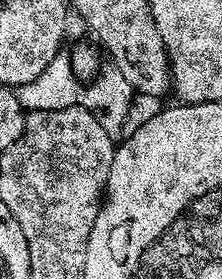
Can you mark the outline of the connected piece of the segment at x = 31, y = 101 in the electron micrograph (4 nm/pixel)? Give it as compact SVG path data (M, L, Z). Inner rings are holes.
M63 53L56 55L54 61L36 79L22 84L18 88L17 94L19 100L23 102L24 108L32 111L52 111L61 107L73 107L81 101L82 106L95 114L97 121L105 129L105 133L112 137L119 137L124 134L125 117L129 113L129 105L133 98L133 90L125 81L124 74L114 65L104 66L84 86L71 71L70 58Z

